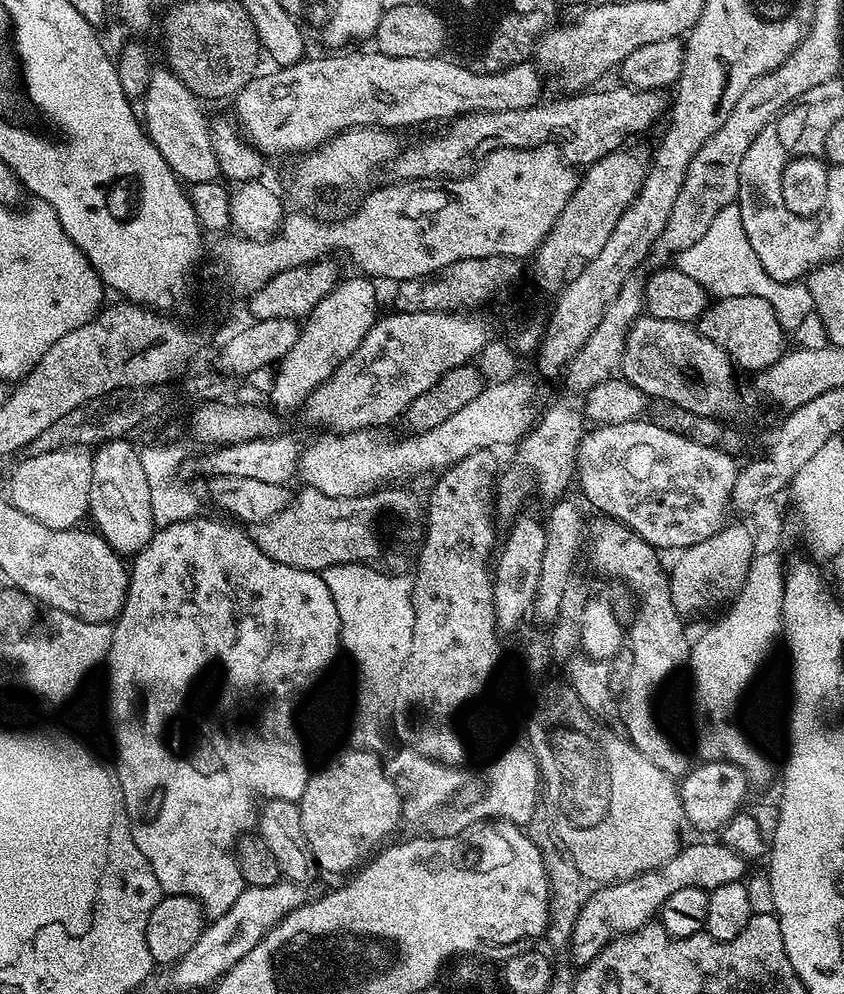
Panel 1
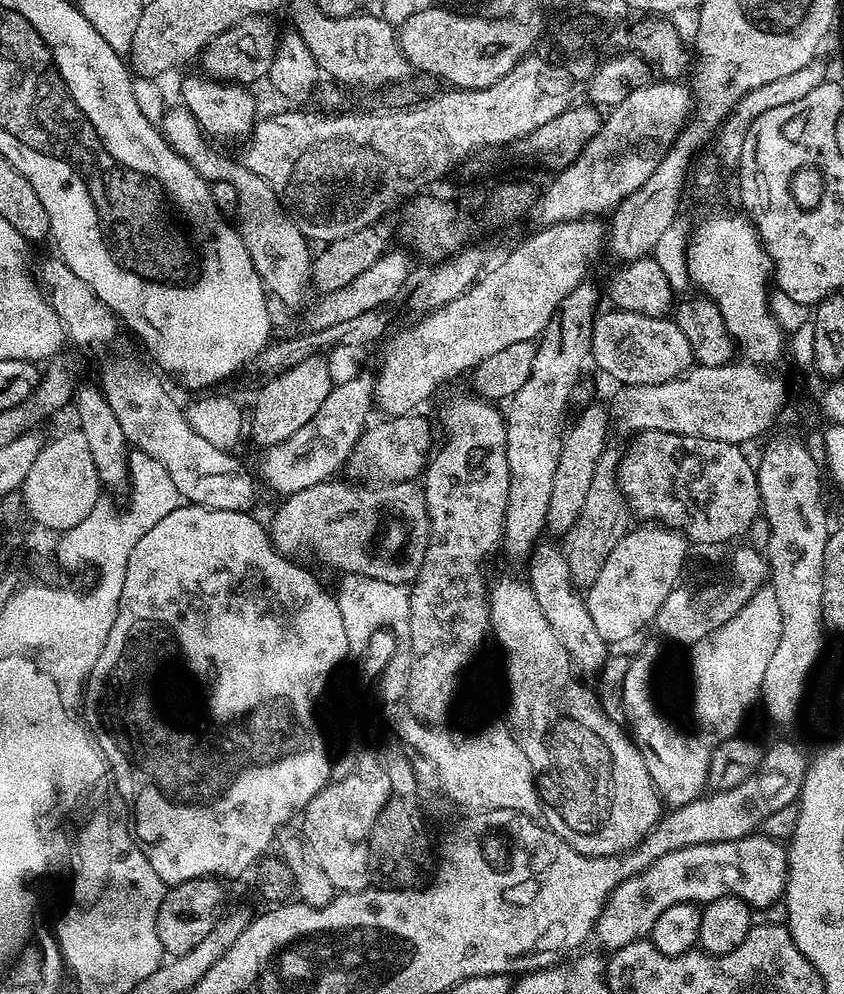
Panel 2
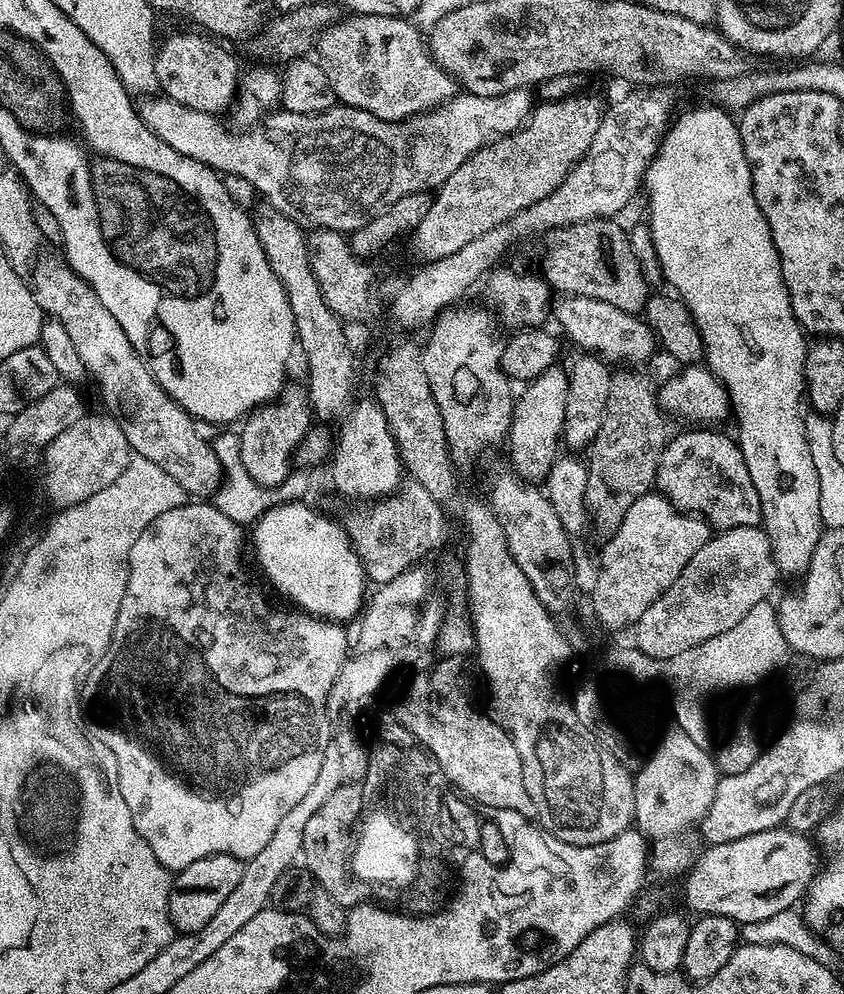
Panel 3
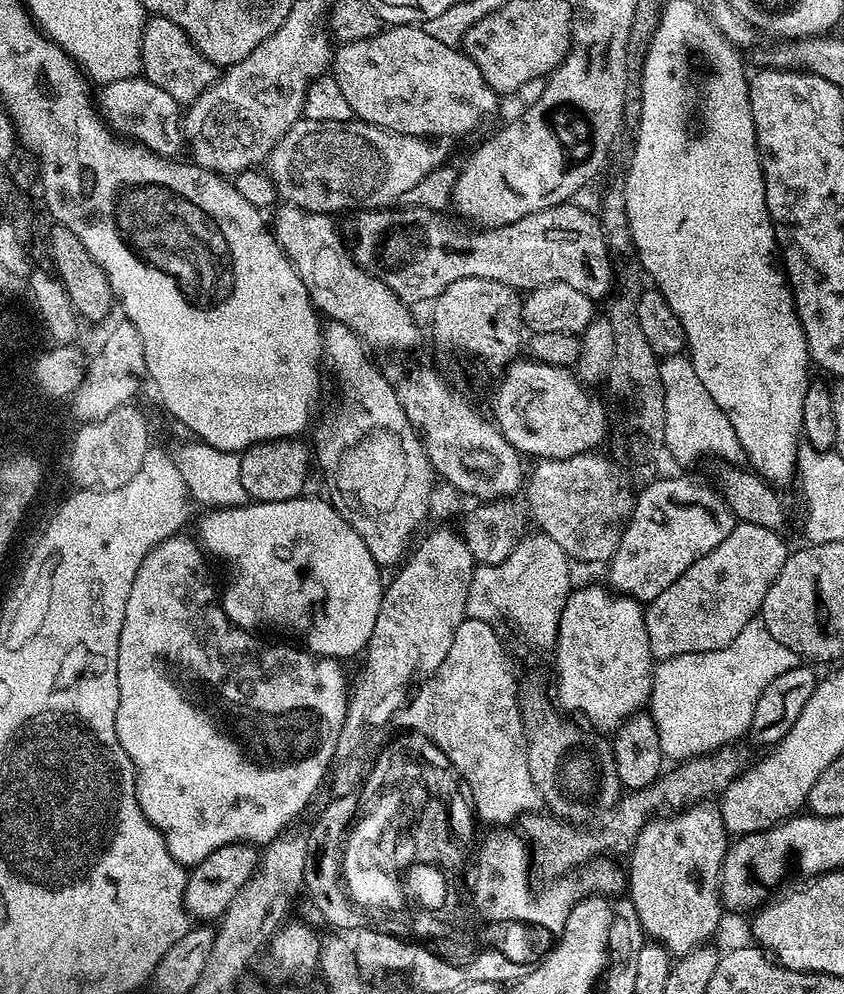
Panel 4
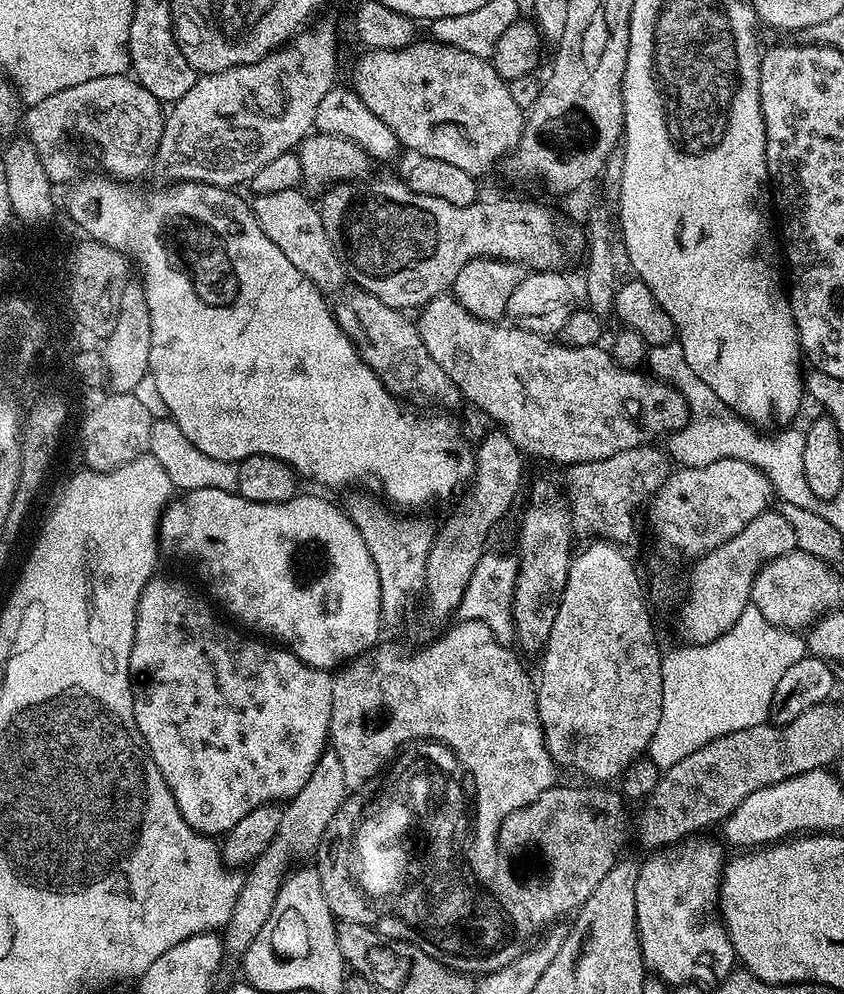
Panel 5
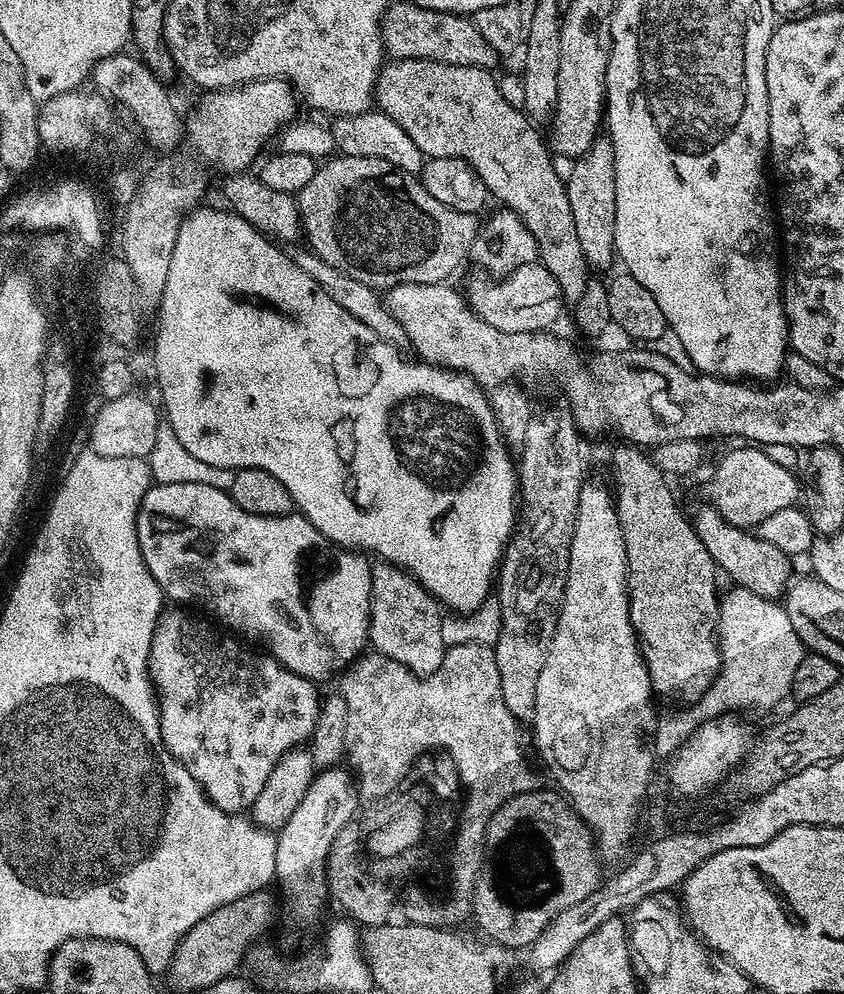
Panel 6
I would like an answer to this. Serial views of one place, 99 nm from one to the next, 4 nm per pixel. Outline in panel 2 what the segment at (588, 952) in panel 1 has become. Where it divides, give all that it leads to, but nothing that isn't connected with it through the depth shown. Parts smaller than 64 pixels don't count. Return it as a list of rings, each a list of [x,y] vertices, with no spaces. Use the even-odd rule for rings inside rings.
[[[767,834],[686,846],[658,858],[649,868],[626,878],[626,882],[612,891],[596,920],[594,940],[607,950],[630,946],[635,940],[651,937],[658,917],[669,906],[679,904],[703,906],[718,898],[733,896],[752,910],[771,908],[783,897],[787,881],[788,853],[785,845]]]

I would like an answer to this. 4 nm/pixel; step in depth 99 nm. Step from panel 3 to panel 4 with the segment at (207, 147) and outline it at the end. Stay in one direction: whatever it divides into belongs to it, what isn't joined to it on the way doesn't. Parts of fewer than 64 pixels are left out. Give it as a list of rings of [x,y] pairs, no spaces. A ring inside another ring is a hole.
[[[138,75],[110,82],[99,91],[98,111],[113,132],[141,144],[159,156],[172,158],[177,155],[176,151],[182,148],[182,106],[170,98],[162,86],[154,86],[154,82]],[[301,118],[289,126],[286,134],[282,134],[280,141],[270,150],[266,171],[276,183],[281,201],[297,204],[308,212],[337,214],[343,208],[387,208],[395,205],[404,192],[410,190],[410,186],[416,186],[426,174],[447,161],[444,159],[448,156],[448,148],[444,144],[447,143],[432,138],[391,132],[355,118],[336,122],[314,122]]]

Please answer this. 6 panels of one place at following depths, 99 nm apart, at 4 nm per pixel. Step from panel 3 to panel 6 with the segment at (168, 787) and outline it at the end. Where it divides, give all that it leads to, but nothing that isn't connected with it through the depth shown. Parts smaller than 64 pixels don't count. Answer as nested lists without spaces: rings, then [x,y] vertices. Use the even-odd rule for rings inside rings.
[[[176,610],[180,612],[165,611],[161,615],[159,622],[154,630],[154,638],[150,646],[150,658],[148,659],[148,675],[152,678],[155,691],[158,693],[158,707],[160,709],[160,729],[162,730],[162,738],[165,746],[170,750],[170,754],[182,766],[186,766],[186,770],[190,770],[190,774],[197,780],[204,793],[208,795],[208,801],[214,806],[218,806],[223,812],[233,814],[243,813],[245,810],[251,809],[252,803],[258,798],[258,794],[262,794],[262,786],[266,786],[266,778],[270,778],[270,772],[278,766],[278,762],[282,757],[290,751],[291,748],[303,745],[305,742],[311,741],[312,731],[318,722],[318,710],[322,699],[322,692],[319,692],[317,685],[313,681],[302,678],[298,674],[294,674],[290,670],[286,670],[286,666],[282,666],[273,656],[265,654],[263,651],[251,652],[248,648],[243,648],[239,644],[239,639],[233,638],[231,635],[225,634],[223,631],[215,632],[208,624],[203,624],[200,620],[192,620],[191,611]]]

